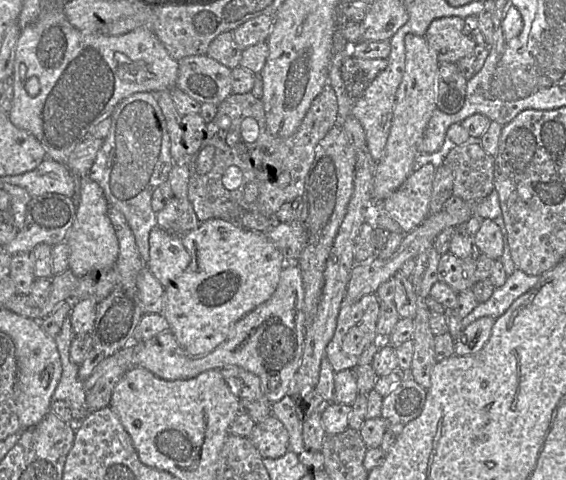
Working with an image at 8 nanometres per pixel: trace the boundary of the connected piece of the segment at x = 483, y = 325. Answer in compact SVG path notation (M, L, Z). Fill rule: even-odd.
M484 316L461 330L454 340L455 355L467 356L480 351L491 336L494 321L494 318Z

